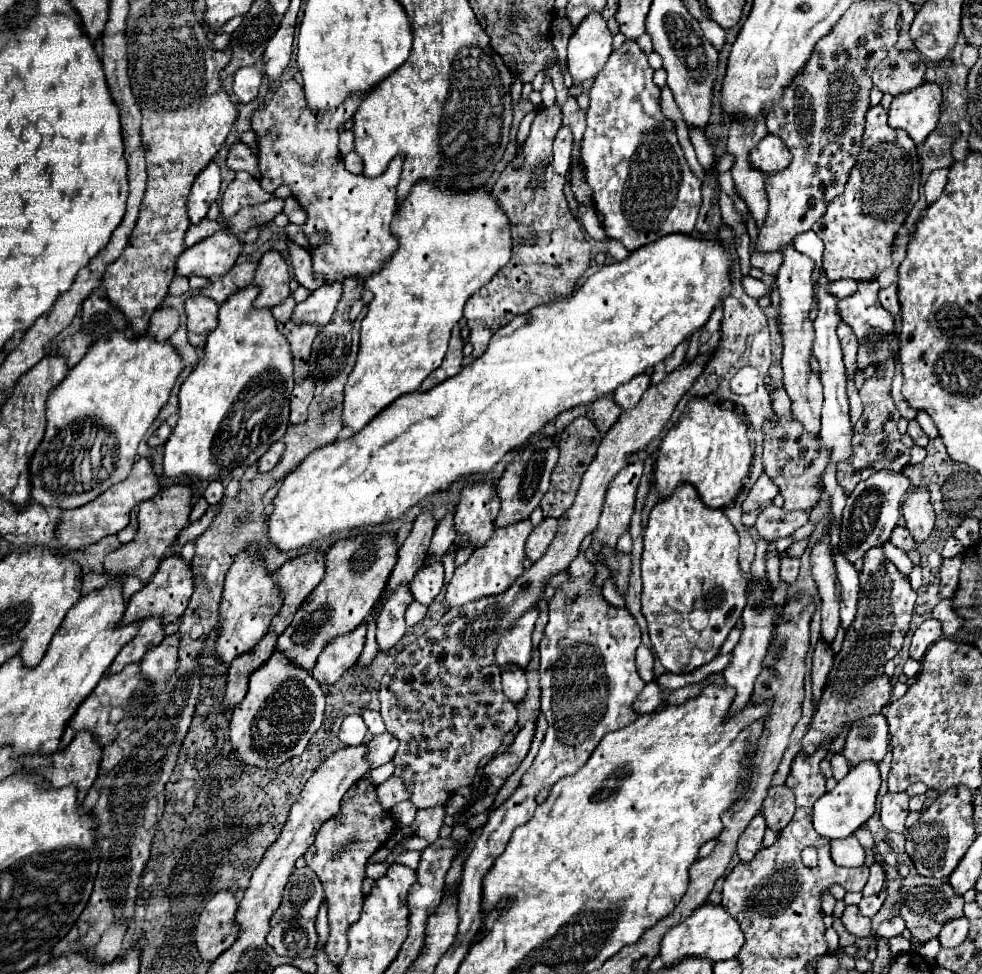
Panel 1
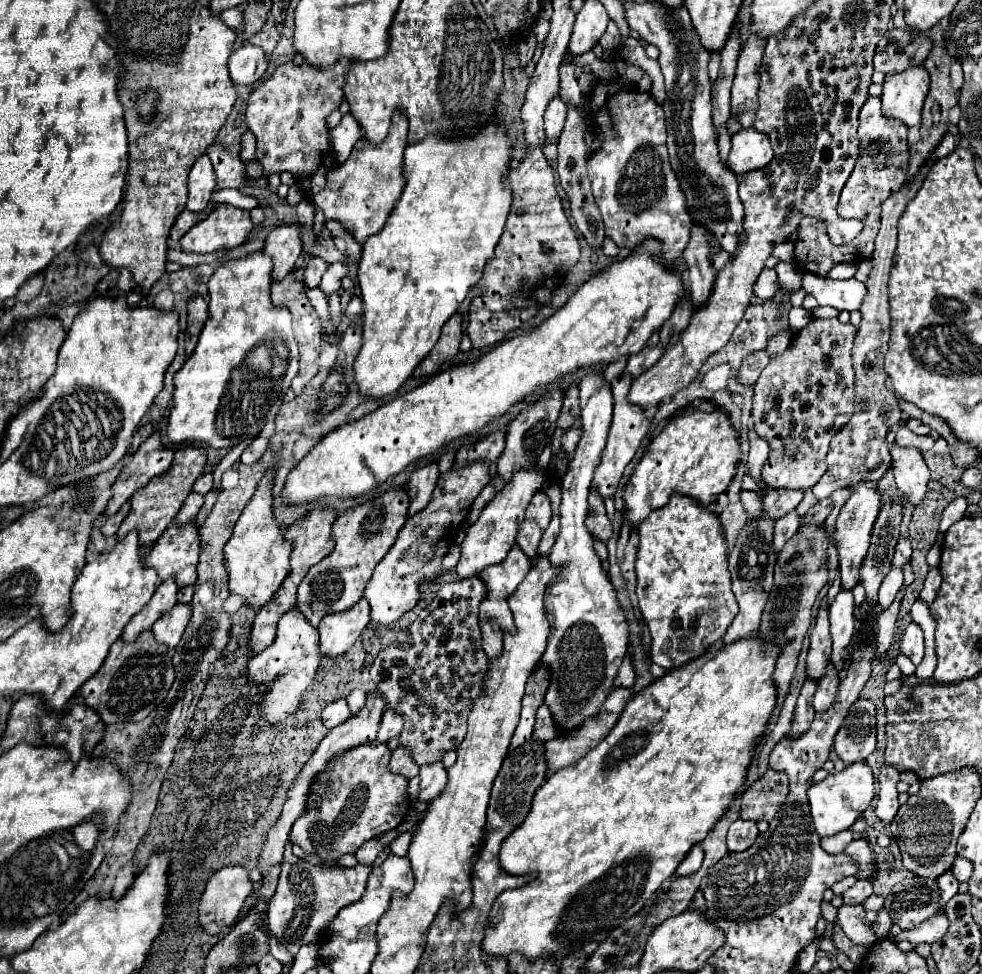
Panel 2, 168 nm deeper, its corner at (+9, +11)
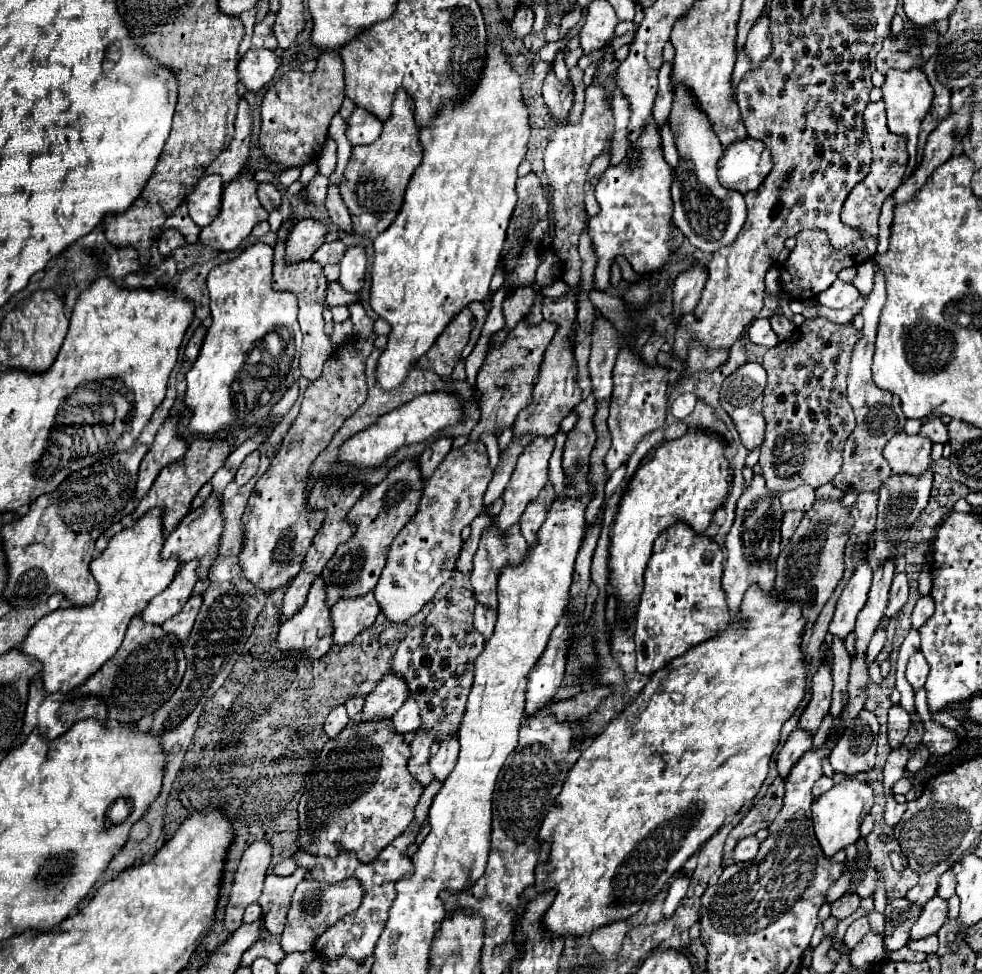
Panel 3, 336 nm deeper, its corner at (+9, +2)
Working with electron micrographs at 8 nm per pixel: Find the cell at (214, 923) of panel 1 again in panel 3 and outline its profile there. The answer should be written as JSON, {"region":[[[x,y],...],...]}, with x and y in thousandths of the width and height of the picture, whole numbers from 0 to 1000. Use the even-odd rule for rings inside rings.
{"region":[[[259,864],[251,871],[242,893],[236,903],[234,924],[228,936],[228,951],[232,957],[242,955],[246,949],[246,938],[251,930],[261,926],[267,918],[267,906],[271,901],[271,893],[275,889],[277,869],[273,864]]]}

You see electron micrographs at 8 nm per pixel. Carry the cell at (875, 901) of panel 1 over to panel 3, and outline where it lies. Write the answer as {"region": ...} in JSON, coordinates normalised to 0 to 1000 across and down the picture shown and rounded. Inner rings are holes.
{"region":[[[859,918],[859,920],[855,920],[849,928],[847,928],[847,940],[849,943],[853,943],[853,945],[859,945],[859,943],[864,943],[864,940],[868,940],[874,932],[876,932],[876,920],[874,918]]]}

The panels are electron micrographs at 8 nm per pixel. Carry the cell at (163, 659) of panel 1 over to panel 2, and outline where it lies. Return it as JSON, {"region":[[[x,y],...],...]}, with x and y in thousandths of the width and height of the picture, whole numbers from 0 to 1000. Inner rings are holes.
{"region":[[[187,619],[177,621],[177,625],[167,629],[157,640],[155,648],[157,648],[159,658],[163,658],[163,660],[167,660],[171,664],[179,664],[185,650],[187,650],[187,646],[189,646],[189,642],[191,642],[191,638],[193,638],[193,633],[196,633],[196,625],[193,625],[191,619],[189,621]]]}

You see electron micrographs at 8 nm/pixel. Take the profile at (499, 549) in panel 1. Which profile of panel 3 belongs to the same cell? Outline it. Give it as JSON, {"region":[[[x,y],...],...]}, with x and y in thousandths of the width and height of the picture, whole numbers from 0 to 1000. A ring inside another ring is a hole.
{"region":[[[546,450],[546,452],[542,454],[542,458],[538,458],[538,460],[530,466],[527,476],[525,476],[525,480],[523,480],[523,485],[521,485],[521,491],[519,491],[519,495],[517,495],[513,507],[511,507],[511,513],[513,513],[513,515],[511,515],[511,524],[509,524],[507,530],[503,530],[503,540],[505,540],[505,544],[509,546],[511,552],[515,552],[517,544],[519,544],[523,538],[527,538],[527,534],[530,534],[530,530],[534,528],[536,520],[538,520],[538,517],[550,507],[550,503],[556,499],[556,495],[558,495],[558,470],[560,470],[562,462],[564,462],[564,450]]]}

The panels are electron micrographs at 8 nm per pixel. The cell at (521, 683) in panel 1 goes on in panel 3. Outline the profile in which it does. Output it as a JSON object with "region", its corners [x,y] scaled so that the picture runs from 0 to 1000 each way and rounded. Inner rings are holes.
{"region":[[[487,620],[483,628],[483,645],[493,653],[493,657],[497,657],[503,651],[503,643],[505,643],[505,626]]]}

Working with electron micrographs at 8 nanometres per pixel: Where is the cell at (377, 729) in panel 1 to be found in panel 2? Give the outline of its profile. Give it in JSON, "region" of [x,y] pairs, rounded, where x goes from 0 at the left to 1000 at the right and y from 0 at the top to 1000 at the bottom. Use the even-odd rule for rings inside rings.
{"region":[[[363,707],[363,709],[358,709],[358,711],[352,716],[358,732],[365,732],[365,730],[367,730],[367,724],[371,724],[371,716],[373,716],[373,711],[371,711],[369,707]]]}

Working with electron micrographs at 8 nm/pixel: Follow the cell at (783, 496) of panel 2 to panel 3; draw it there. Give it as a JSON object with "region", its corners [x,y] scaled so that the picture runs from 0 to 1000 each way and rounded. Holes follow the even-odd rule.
{"region":[[[813,499],[811,503],[798,505],[792,509],[796,515],[796,524],[804,526],[804,524],[817,524],[823,526],[829,517],[829,501],[825,499]]]}

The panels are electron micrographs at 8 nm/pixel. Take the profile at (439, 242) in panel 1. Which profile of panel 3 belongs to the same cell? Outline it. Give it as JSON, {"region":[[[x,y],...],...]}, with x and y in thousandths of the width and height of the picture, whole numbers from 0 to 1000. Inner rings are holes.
{"region":[[[499,43],[497,45],[497,62],[495,62],[495,68],[493,68],[493,74],[491,74],[491,82],[489,86],[485,88],[485,92],[481,94],[481,99],[473,105],[464,105],[464,107],[456,107],[448,113],[444,125],[440,125],[436,131],[428,133],[428,148],[430,148],[430,168],[424,172],[415,193],[413,193],[413,199],[411,199],[411,207],[409,207],[409,214],[407,214],[407,220],[403,222],[403,226],[397,230],[395,236],[391,236],[383,246],[381,246],[381,265],[379,265],[379,287],[377,287],[377,314],[379,318],[397,333],[397,343],[395,343],[395,353],[393,357],[389,359],[387,368],[385,368],[385,378],[383,378],[383,394],[389,398],[389,400],[401,400],[405,398],[411,388],[415,386],[418,378],[422,376],[422,372],[434,363],[440,353],[444,351],[444,347],[450,343],[450,339],[458,333],[458,329],[462,324],[466,324],[466,320],[470,316],[475,316],[481,308],[493,308],[499,298],[499,287],[505,279],[505,273],[507,273],[507,267],[509,267],[509,259],[511,259],[511,253],[513,253],[513,246],[515,246],[515,234],[517,234],[517,228],[519,228],[519,222],[521,222],[521,216],[525,211],[525,175],[527,175],[527,168],[532,166],[534,158],[536,158],[536,150],[538,150],[538,140],[540,140],[540,129],[538,129],[538,113],[532,105],[532,97],[530,97],[530,80],[527,76],[521,72],[521,68],[515,64],[515,53],[507,47],[507,43]]]}

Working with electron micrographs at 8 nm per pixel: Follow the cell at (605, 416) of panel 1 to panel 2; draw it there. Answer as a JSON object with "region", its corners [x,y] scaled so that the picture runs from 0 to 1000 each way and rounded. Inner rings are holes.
{"region":[[[635,366],[629,369],[627,372],[624,372],[617,377],[617,381],[615,381],[615,387],[617,387],[617,393],[621,393],[629,383],[633,383],[635,378],[637,377],[637,372],[640,367]]]}

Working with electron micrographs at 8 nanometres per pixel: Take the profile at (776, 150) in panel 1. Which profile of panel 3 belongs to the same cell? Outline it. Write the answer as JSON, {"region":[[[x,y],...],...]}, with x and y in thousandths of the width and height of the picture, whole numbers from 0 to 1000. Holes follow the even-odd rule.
{"region":[[[768,142],[745,146],[731,166],[733,189],[756,199],[770,195],[784,175],[786,160],[778,146]]]}

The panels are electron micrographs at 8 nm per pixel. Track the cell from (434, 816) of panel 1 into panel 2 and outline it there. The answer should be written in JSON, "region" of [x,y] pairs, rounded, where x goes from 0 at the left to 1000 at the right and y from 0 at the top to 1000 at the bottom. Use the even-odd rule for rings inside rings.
{"region":[[[450,779],[442,781],[438,785],[430,785],[428,787],[428,800],[430,800],[430,804],[428,804],[428,820],[436,824],[444,816],[448,816],[452,812],[454,798],[456,798],[456,792],[452,790]]]}

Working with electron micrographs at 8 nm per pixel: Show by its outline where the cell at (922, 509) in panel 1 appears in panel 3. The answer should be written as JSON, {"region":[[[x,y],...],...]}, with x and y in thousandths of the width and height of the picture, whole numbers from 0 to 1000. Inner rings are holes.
{"region":[[[916,444],[900,458],[900,470],[904,472],[908,487],[929,487],[935,491],[949,476],[947,460],[949,454],[945,450],[937,446],[925,448],[923,444]]]}

